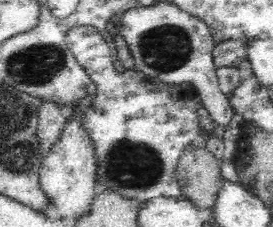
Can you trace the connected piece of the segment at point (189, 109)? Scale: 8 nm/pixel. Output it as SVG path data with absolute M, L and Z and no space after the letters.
M79 26L71 27L66 34L66 46L73 51L75 58L79 61L79 64L82 64L83 67L87 69L89 77L91 80L97 83L97 92L95 92L96 97L93 98L92 105L86 111L86 118L84 119L84 128L90 133L92 140L95 142L95 151L97 151L97 157L99 160L99 171L98 171L98 180L97 184L101 188L111 188L115 191L119 191L121 195L126 197L135 197L137 200L161 198L182 198L181 187L179 186L179 181L176 176L176 168L178 164L178 159L182 150L187 146L199 146L204 143L205 136L202 133L202 129L199 126L199 117L197 110L202 107L201 98L195 92L196 96L187 96L187 91L194 90L195 88L188 83L181 84L167 84L159 78L149 77L143 72L137 70L136 68L126 69L125 72L117 74L116 68L114 67L114 61L112 55L110 54L111 45L105 37L102 35L102 32L99 32L99 29L92 26Z

